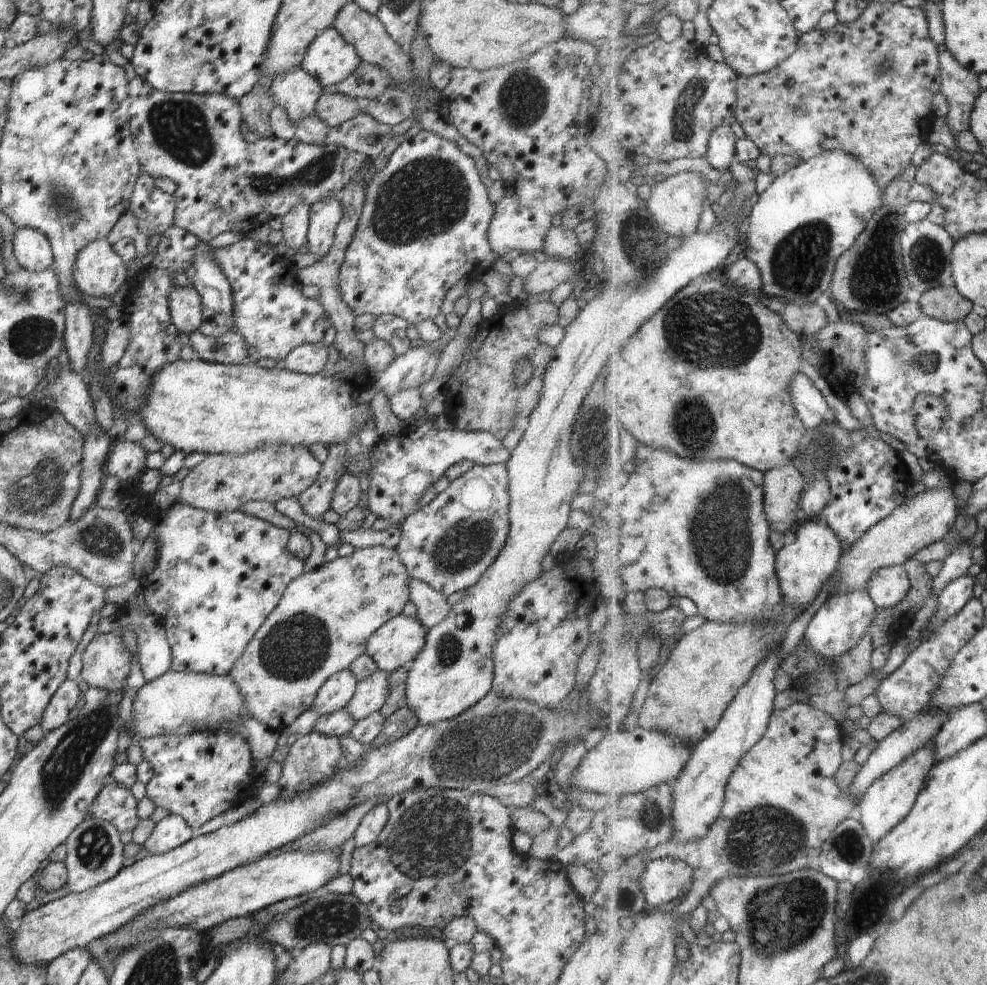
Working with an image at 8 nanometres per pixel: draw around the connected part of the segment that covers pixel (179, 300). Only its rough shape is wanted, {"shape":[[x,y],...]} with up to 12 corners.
{"shape":[[174,286],[169,311],[180,333],[199,330],[201,296],[193,286]]}

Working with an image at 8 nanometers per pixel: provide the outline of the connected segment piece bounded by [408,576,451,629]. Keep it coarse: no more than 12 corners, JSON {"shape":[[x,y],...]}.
{"shape":[[410,576],[415,618],[432,628],[451,605],[442,594]]}

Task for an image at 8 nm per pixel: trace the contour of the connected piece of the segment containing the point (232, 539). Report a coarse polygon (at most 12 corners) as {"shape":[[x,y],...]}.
{"shape":[[184,503],[143,588],[170,671],[226,675],[304,573],[291,532]]}

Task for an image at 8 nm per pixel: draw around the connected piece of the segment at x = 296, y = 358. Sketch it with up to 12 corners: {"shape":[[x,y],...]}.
{"shape":[[327,345],[297,346],[284,360],[286,369],[315,375],[325,366]]}

